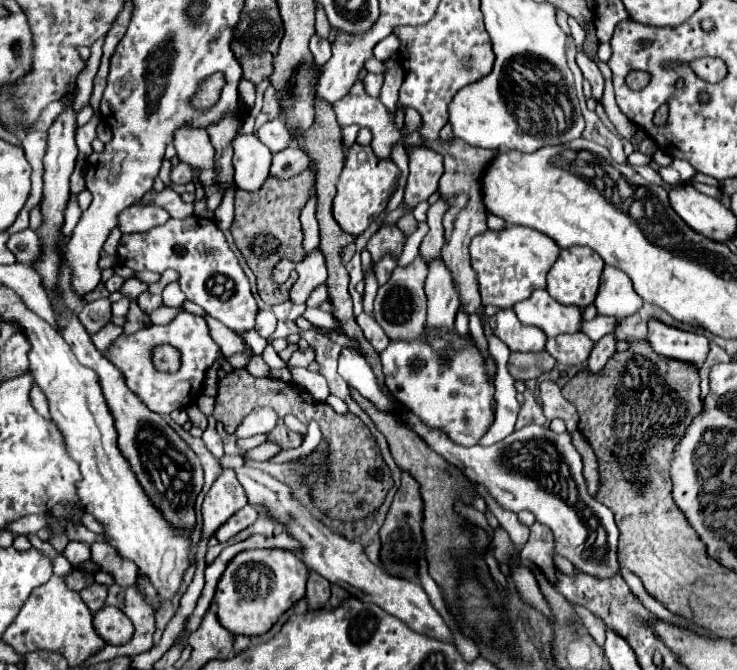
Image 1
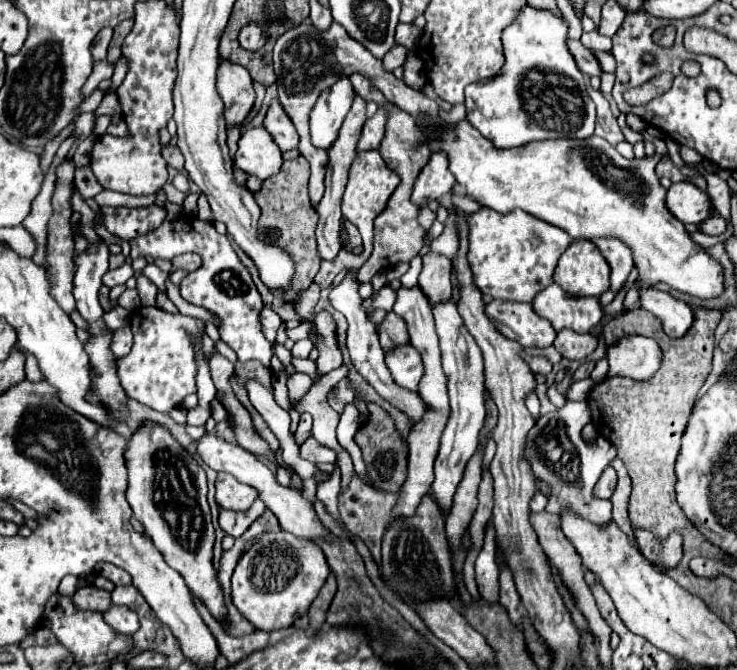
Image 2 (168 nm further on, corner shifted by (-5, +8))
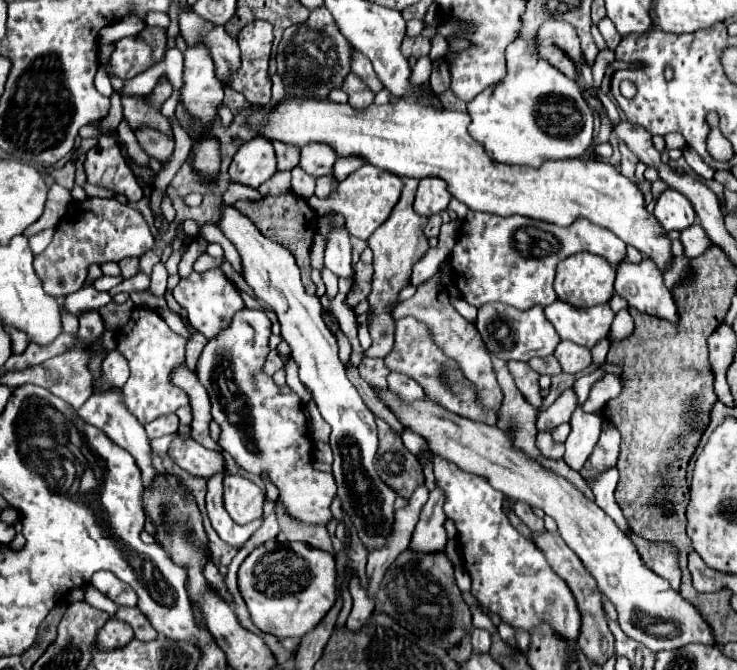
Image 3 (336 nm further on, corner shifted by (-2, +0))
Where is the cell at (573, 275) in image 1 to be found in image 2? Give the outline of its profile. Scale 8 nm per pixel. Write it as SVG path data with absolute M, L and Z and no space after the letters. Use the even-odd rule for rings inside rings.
M573 240L559 258L555 284L571 296L601 296L609 290L609 264L591 240Z

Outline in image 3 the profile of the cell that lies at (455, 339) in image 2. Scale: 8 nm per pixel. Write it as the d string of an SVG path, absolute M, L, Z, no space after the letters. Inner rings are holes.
M436 488L434 492L430 492L428 502L424 504L422 512L420 512L420 520L416 524L416 530L412 534L410 540L410 550L414 552L444 552L446 548L446 530L444 530L444 520L446 514L442 510L444 506L444 492L440 488Z

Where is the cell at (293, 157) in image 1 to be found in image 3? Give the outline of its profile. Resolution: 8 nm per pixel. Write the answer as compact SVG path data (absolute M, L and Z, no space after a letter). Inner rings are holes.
M294 168L292 170L292 190L296 192L296 194L300 194L302 198L309 198L314 194L316 186L316 180L314 178L310 178L310 176L306 176L306 172L302 170L302 168Z

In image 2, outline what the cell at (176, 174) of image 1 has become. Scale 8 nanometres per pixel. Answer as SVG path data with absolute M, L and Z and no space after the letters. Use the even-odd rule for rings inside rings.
M163 146L163 158L169 166L173 166L175 170L183 172L183 156L179 154L177 146Z

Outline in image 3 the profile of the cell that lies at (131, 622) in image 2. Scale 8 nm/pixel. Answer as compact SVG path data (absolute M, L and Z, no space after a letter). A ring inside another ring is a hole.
M110 618L96 636L96 646L98 650L116 650L126 646L134 638L132 628L126 622L120 622L116 618Z

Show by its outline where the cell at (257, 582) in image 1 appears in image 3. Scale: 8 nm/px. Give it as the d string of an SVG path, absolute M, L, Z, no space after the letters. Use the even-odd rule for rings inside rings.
M266 542L238 570L238 586L252 622L276 638L302 638L336 602L336 558L302 542Z

